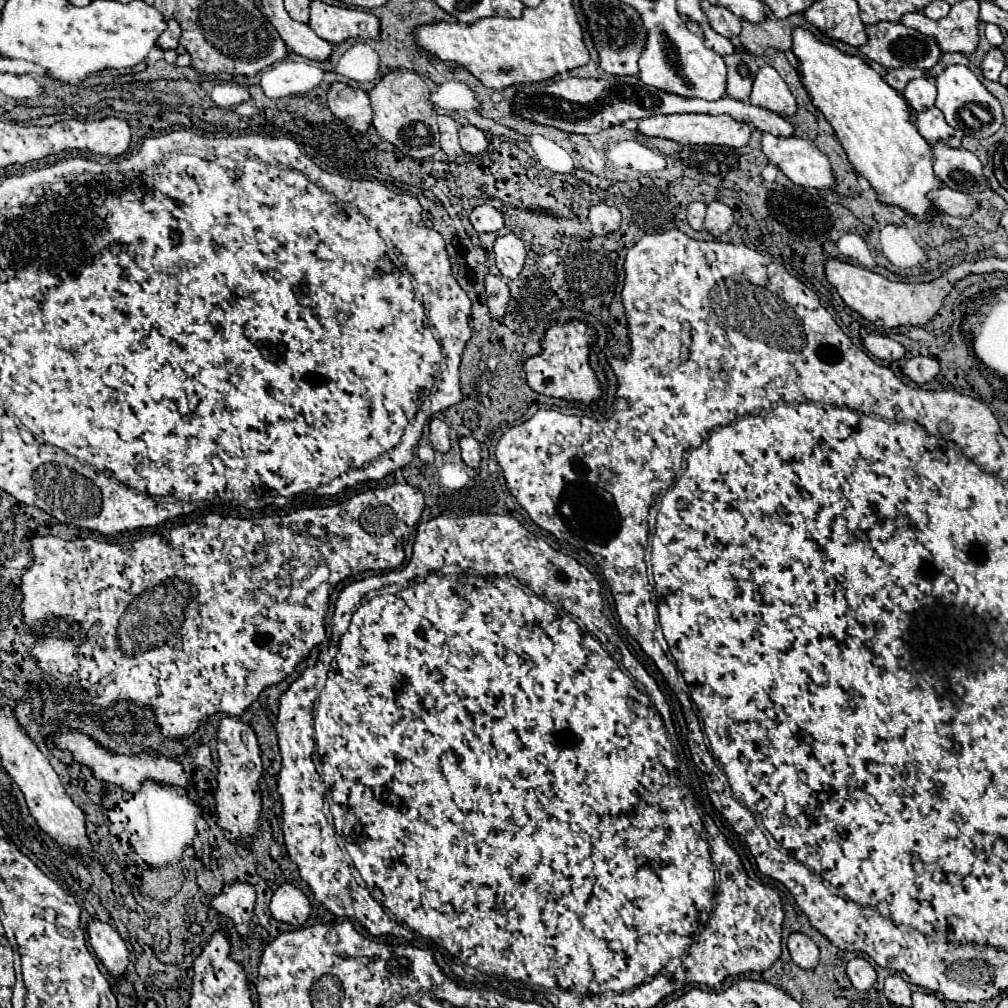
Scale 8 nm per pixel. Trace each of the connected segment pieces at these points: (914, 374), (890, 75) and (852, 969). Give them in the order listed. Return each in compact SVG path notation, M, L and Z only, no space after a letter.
M913 357L913 359L907 359L903 373L917 385L923 385L939 373L939 363L935 357Z
M901 67L901 69L889 69L887 75L885 75L883 79L885 79L893 89L903 91L905 85L907 85L911 79L915 79L915 77L923 77L923 75L925 75L925 71L921 71L921 69Z
M855 957L847 963L847 975L849 975L853 987L859 991L871 989L873 983L877 981L877 973L875 973L873 965L863 957Z

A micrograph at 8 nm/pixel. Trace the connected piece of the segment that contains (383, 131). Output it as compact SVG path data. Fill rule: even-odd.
M393 69L383 75L381 81L369 91L369 99L373 107L373 127L403 155L425 159L439 151L437 113L433 109L433 103L429 101L429 89L421 75L409 69Z

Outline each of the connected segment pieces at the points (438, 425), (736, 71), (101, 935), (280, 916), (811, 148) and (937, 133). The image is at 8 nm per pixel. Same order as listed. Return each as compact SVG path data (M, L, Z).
M431 419L431 433L429 433L429 441L433 445L433 449L437 451L449 451L449 425L443 423L441 419Z
M735 43L735 53L725 55L727 65L727 95L741 101L749 101L751 85L759 69L755 55L751 55L741 43Z
M99 919L89 921L87 933L89 933L89 941L91 941L95 955L107 967L107 971L111 975L123 975L129 963L127 959L129 953L121 935L109 923L103 923Z
M283 883L275 893L273 893L273 899L271 899L271 915L277 919L277 921L283 921L283 923L291 923L295 927L303 925L311 913L311 905L309 905L309 899L307 895L291 885L291 883Z
M763 133L761 149L765 157L775 163L793 183L803 187L831 189L833 171L827 157L807 139L801 137L773 137Z
M931 107L931 109L917 113L915 125L917 125L919 135L923 135L923 139L927 139L927 141L947 139L955 133L955 129L945 123L945 119L937 107Z

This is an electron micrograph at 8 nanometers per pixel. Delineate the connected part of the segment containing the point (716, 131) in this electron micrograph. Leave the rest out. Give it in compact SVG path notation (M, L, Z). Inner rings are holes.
M681 113L681 115L657 115L641 119L637 127L643 135L673 139L681 145L727 145L727 147L745 147L749 143L755 127L731 119L731 115L703 115L703 113Z

